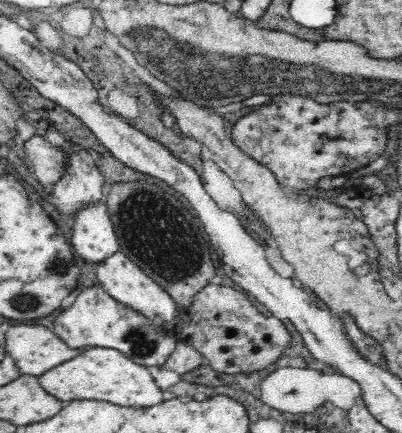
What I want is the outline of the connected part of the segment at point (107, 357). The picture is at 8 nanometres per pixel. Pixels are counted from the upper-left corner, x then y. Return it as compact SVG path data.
M108 347L83 350L76 358L47 370L38 379L48 394L64 403L84 398L116 402L120 406L154 406L162 402L163 390L156 384L149 368L134 362L119 350Z

